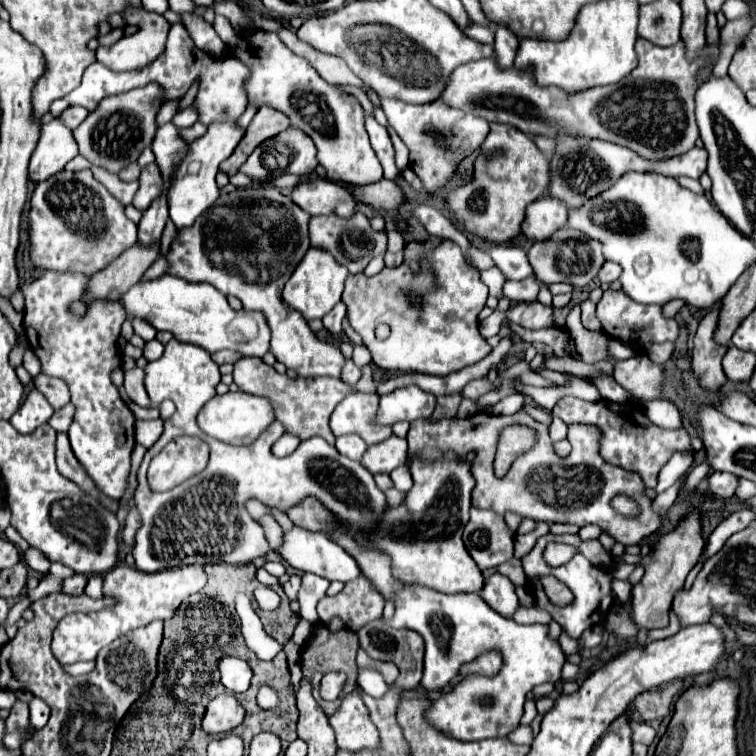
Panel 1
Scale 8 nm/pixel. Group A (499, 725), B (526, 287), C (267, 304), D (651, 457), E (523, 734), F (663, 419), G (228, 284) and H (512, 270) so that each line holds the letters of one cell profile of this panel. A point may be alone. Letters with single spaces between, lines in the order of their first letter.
A
B
C G
D
E
F
H

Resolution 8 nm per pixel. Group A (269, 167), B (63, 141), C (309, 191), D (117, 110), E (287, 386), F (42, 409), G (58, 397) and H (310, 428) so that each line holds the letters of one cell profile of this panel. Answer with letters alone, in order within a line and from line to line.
A
B
C
D
E H
F
G

